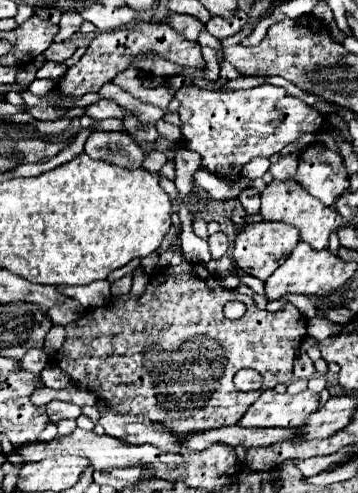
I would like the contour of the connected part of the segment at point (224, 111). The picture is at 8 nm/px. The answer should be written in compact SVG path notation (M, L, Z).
M263 84L263 86L251 88L251 90L233 90L233 92L183 86L175 94L177 94L177 100L181 102L179 116L181 116L181 134L185 138L183 146L201 156L201 166L199 166L201 170L207 170L219 178L229 178L229 180L237 180L241 176L241 168L251 158L257 158L257 156L269 158L269 156L281 152L287 144L299 140L301 134L319 132L325 122L325 118L319 110L289 96L285 88L279 88L273 84Z

